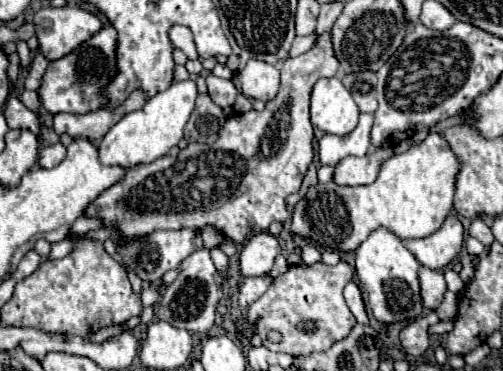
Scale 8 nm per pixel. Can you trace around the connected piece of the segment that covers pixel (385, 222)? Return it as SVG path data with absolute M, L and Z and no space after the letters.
M432 132L422 144L386 160L374 184L338 186L336 182L310 186L292 212L292 234L318 246L354 252L370 232L386 228L402 240L426 238L434 234L452 210L454 184L460 162L448 148L448 142Z

